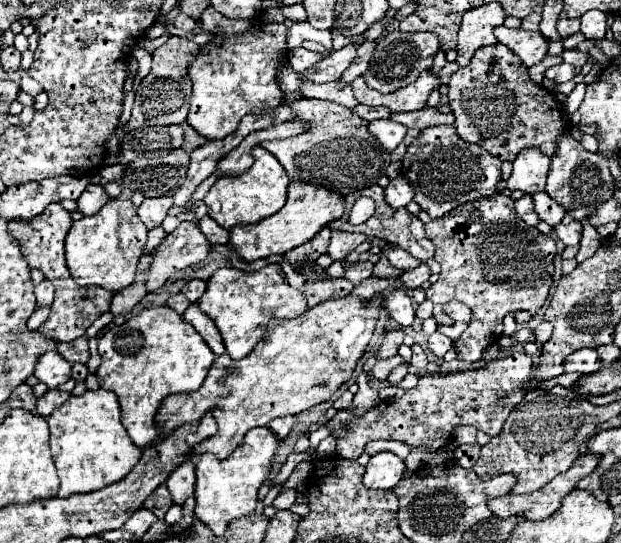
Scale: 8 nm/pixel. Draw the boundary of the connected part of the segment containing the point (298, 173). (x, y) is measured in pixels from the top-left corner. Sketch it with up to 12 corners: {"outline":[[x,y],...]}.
{"outline":[[291,103],[309,129],[265,141],[291,181],[341,197],[377,183],[389,153],[367,121]]}

